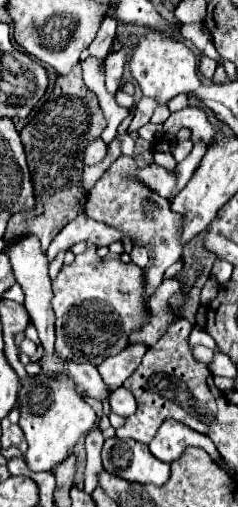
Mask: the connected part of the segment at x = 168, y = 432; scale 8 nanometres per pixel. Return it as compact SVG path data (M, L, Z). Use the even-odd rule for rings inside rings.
M166 419L162 423L162 427L158 429L156 437L152 439L152 443L148 445L152 455L158 457L164 463L174 463L176 459L180 459L180 455L188 449L188 447L202 447L204 451L208 451L214 459L218 455L214 443L210 437L174 421L174 419Z

